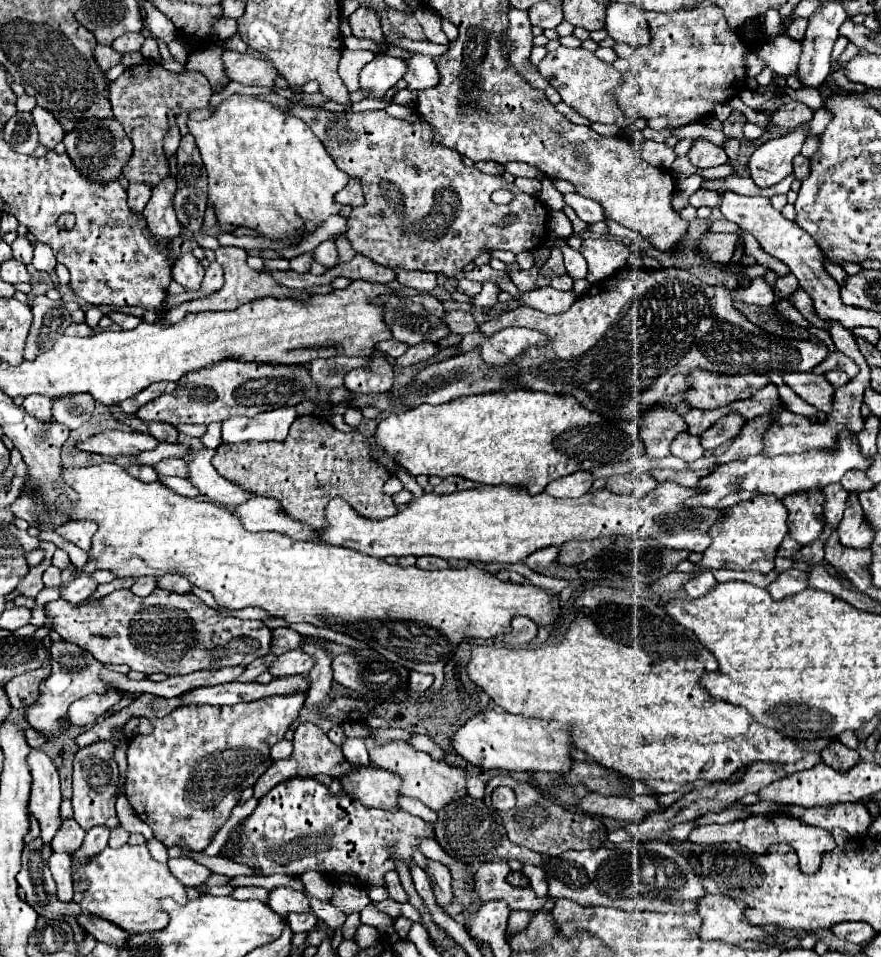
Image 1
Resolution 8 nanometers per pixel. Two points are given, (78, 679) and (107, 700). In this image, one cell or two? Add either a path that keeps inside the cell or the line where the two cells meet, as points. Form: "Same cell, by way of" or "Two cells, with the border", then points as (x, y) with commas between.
Two cells, with the border (71, 725), (67, 720), (69, 716), (68, 710), (75, 701), (90, 694), (102, 694), (102, 692), (107, 692), (113, 687)

